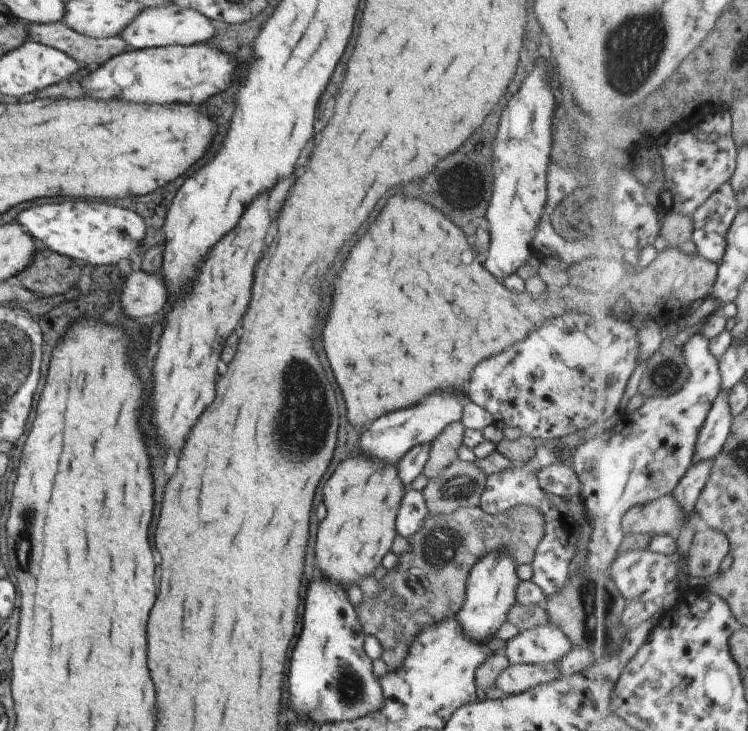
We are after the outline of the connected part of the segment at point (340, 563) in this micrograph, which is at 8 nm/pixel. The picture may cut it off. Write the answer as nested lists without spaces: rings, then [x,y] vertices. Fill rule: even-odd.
[[[352,454],[334,470],[324,484],[326,518],[318,526],[316,562],[322,576],[337,582],[346,592],[362,576],[373,576],[375,568],[390,551],[397,535],[395,520],[408,488],[399,477],[398,463]]]

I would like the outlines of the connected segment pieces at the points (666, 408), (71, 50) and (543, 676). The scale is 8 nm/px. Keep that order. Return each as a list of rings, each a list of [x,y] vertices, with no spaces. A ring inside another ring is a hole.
[[[702,333],[694,335],[684,349],[692,374],[686,386],[679,393],[668,398],[648,399],[640,408],[642,412],[638,410],[632,416],[624,415],[619,418],[611,431],[624,433],[628,438],[616,438],[611,431],[602,435],[599,432],[594,432],[579,437],[573,447],[569,463],[581,482],[577,505],[585,505],[580,512],[585,521],[585,528],[590,533],[590,538],[584,542],[582,559],[591,570],[610,569],[620,556],[620,548],[627,535],[623,527],[623,517],[627,512],[635,506],[651,503],[674,494],[683,478],[687,476],[688,471],[695,464],[700,433],[703,432],[709,414],[721,395],[722,366],[721,359],[716,358],[711,349],[711,340]],[[632,425],[636,426],[636,430],[630,428]]]
[[[64,21],[27,25],[30,39],[65,52],[83,66],[103,65],[117,54],[131,50],[130,46],[127,46],[127,42],[120,36],[95,39],[84,33],[76,32]]]
[[[556,663],[546,664],[512,664],[508,665],[497,678],[495,687],[506,694],[515,695],[526,692],[542,683],[561,677]]]

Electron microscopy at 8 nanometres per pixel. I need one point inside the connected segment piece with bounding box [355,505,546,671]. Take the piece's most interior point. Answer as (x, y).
(446, 546)

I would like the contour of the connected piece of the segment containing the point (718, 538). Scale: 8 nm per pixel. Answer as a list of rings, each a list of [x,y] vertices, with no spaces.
[[[703,525],[689,550],[690,574],[710,578],[717,574],[720,564],[732,552],[731,538],[726,531]]]

